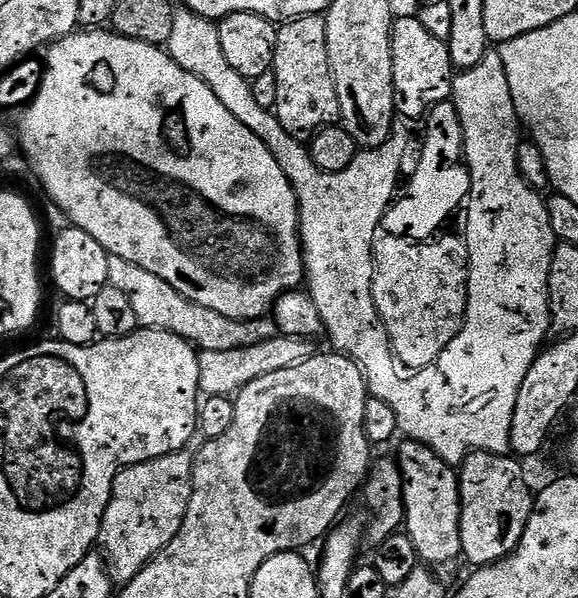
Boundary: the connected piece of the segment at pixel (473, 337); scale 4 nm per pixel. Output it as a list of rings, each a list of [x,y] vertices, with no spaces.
[[[500,51],[486,52],[478,64],[458,71],[454,75],[451,101],[455,110],[458,111],[465,135],[464,162],[468,165],[470,172],[470,190],[466,194],[462,206],[453,212],[457,215],[457,244],[453,244],[453,248],[447,248],[447,244],[439,238],[439,232],[434,230],[431,233],[431,260],[435,262],[435,270],[441,268],[443,272],[453,272],[457,268],[457,272],[465,272],[465,280],[467,280],[465,282],[465,310],[459,317],[459,330],[452,342],[445,344],[438,351],[435,362],[427,362],[425,366],[409,366],[409,364],[403,364],[403,358],[399,352],[393,352],[393,334],[389,330],[391,326],[387,326],[387,322],[383,324],[381,310],[375,310],[375,306],[373,306],[373,316],[377,316],[377,324],[381,324],[381,332],[385,332],[385,356],[369,356],[369,364],[360,364],[360,366],[361,371],[365,374],[365,382],[369,385],[370,393],[379,397],[380,400],[385,400],[387,406],[391,406],[391,410],[395,410],[400,435],[402,437],[405,435],[405,438],[410,441],[432,448],[433,453],[439,458],[443,458],[443,462],[447,462],[450,466],[459,466],[471,452],[493,452],[496,456],[504,456],[511,449],[511,418],[515,418],[515,402],[519,398],[519,386],[523,386],[523,378],[527,378],[527,370],[531,370],[535,358],[543,351],[543,345],[546,343],[545,335],[550,335],[551,332],[549,275],[551,274],[555,237],[551,230],[551,218],[545,209],[542,193],[532,188],[520,174],[517,151],[523,141],[523,125],[517,118],[515,102],[511,98],[511,86],[507,86],[507,70],[503,70],[503,58]]]

